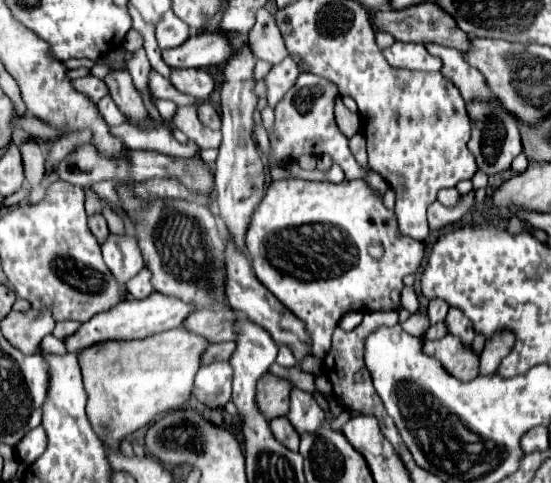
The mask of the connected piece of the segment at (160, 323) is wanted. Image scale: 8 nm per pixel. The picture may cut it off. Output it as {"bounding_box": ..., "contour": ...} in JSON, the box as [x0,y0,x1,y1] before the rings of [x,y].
{"bounding_box":[65,292,193,352],"contour":[[[153,292],[151,296],[147,296],[145,300],[123,300],[117,306],[113,306],[109,312],[101,312],[95,314],[91,320],[83,322],[81,328],[67,336],[65,348],[67,352],[79,352],[83,348],[89,348],[91,344],[97,342],[105,342],[105,340],[135,340],[135,338],[147,338],[151,334],[157,334],[161,330],[171,330],[171,328],[179,328],[183,324],[183,320],[189,316],[189,312],[193,310],[191,304],[185,304],[177,298],[165,296],[161,292]]]}

